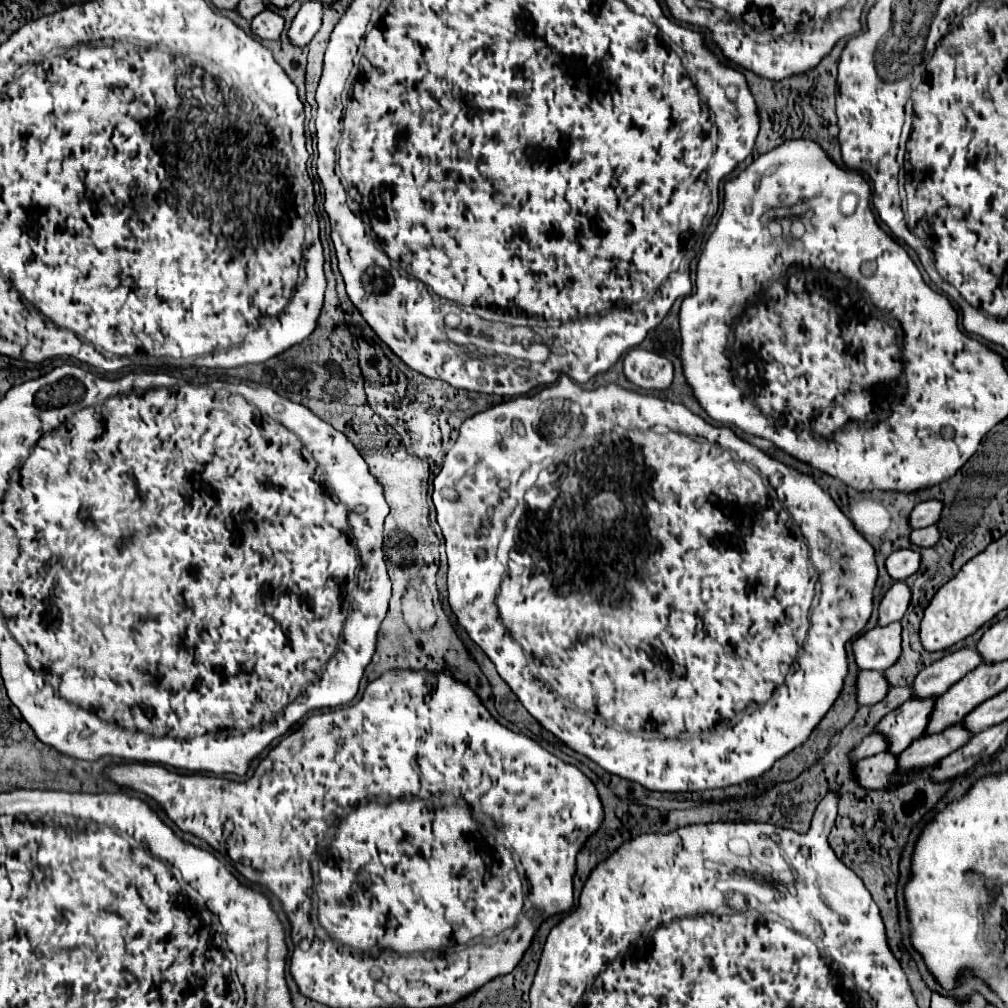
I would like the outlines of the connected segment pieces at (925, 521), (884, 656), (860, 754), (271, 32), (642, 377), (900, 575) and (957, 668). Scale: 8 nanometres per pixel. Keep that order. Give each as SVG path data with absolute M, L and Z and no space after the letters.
M925 500L925 502L919 502L913 512L911 512L911 518L909 518L909 524L913 528L925 528L925 526L931 526L939 520L941 516L941 510L943 510L943 502L941 500Z
M901 624L877 626L853 642L857 666L861 670L885 672L901 656Z
M873 732L869 734L867 738L863 738L863 742L857 746L857 750L851 754L853 760L861 760L861 758L869 758L873 754L879 754L879 752L887 752L889 748L889 738L885 734L879 734L879 732Z
M263 10L259 16L253 18L251 32L263 40L277 40L283 32L283 26L285 26L283 16L279 16L273 10Z
M633 348L623 362L625 376L645 390L665 390L673 382L673 364L665 356Z
M911 548L893 552L885 562L885 568L893 580L907 580L919 570L919 566L921 566L921 554Z
M967 646L943 656L941 660L919 672L919 676L915 678L915 698L941 696L943 692L947 692L947 688L951 688L951 684L959 682L967 672L975 670L979 664L983 664L983 656L977 652L975 646Z

